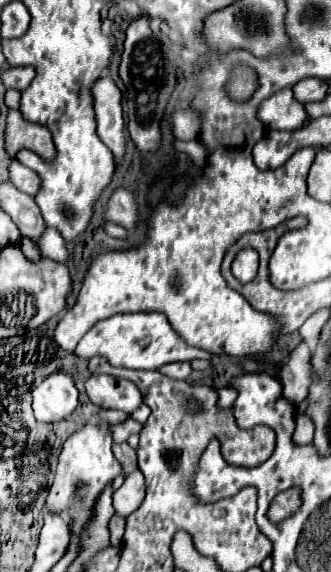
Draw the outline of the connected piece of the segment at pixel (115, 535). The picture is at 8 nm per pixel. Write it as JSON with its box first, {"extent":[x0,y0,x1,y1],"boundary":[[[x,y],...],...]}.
{"extent":[109,514,126,547],"boundary":[[[114,514],[109,522],[110,542],[114,547],[120,547],[123,543],[126,519]]]}

